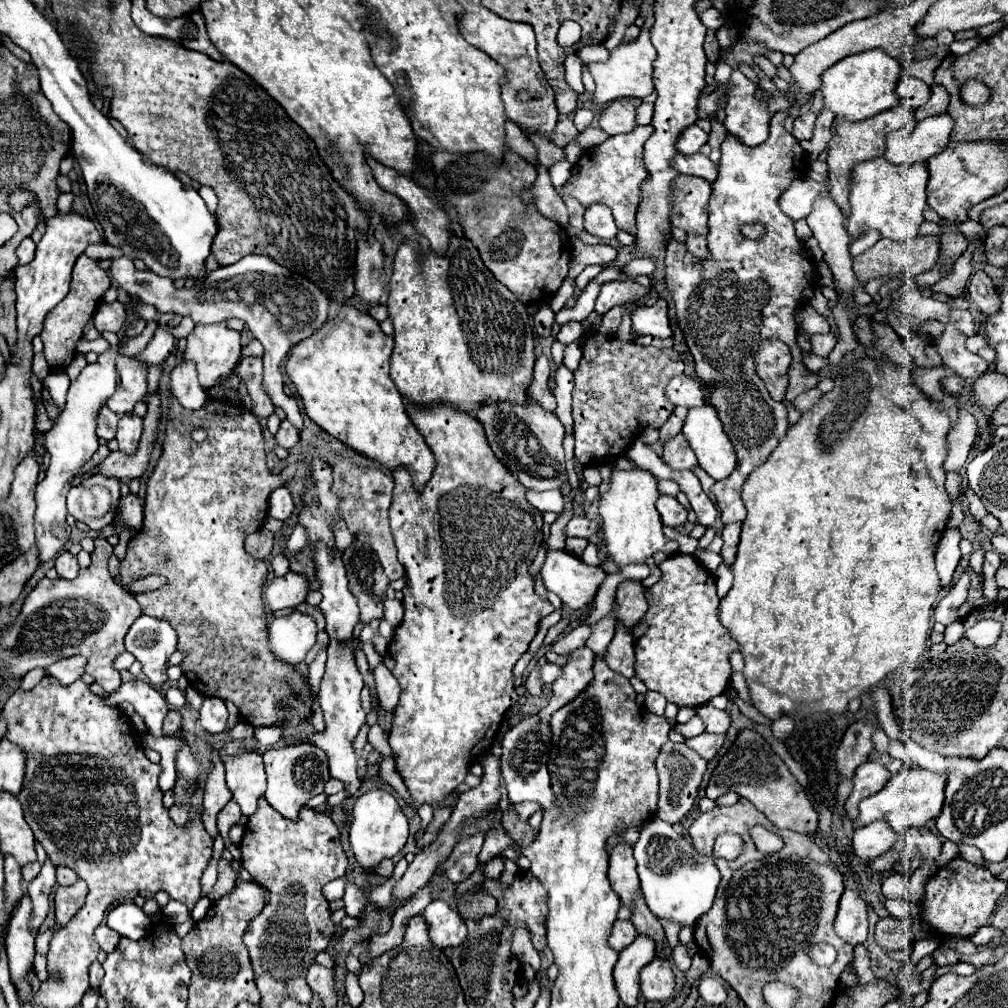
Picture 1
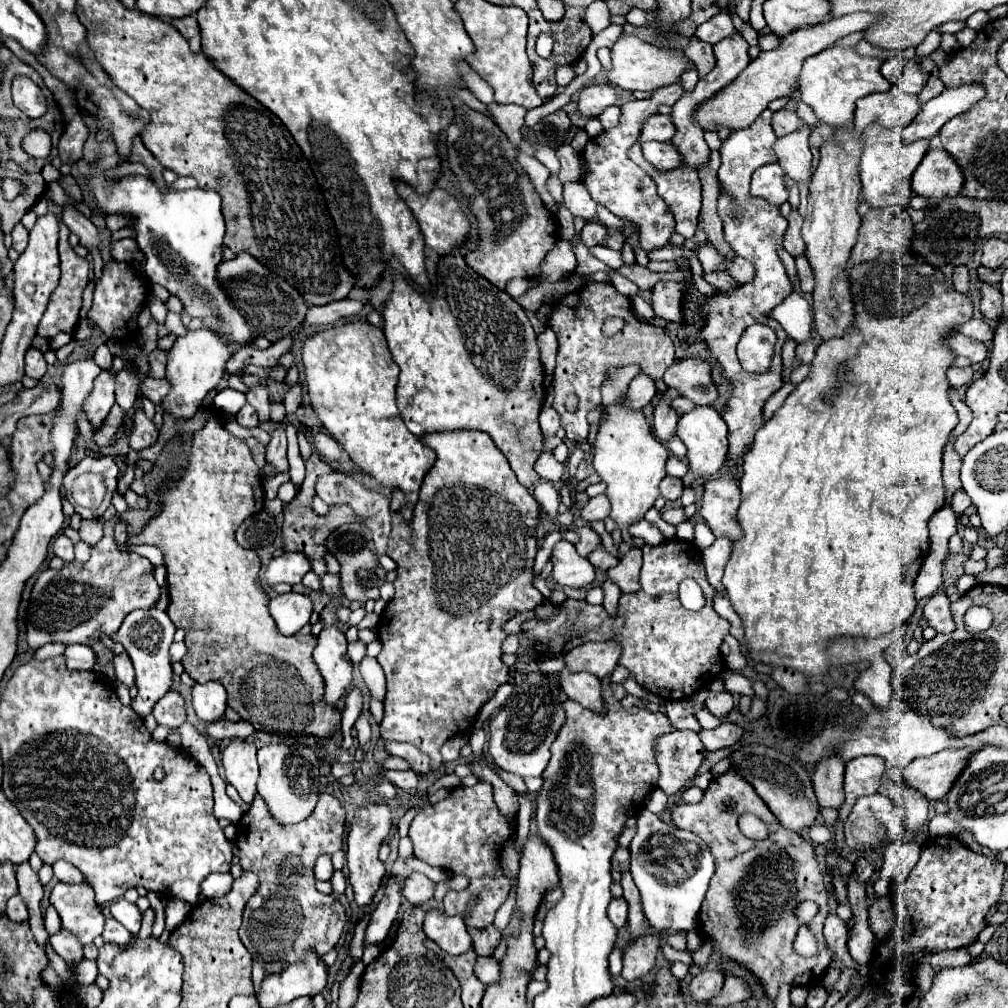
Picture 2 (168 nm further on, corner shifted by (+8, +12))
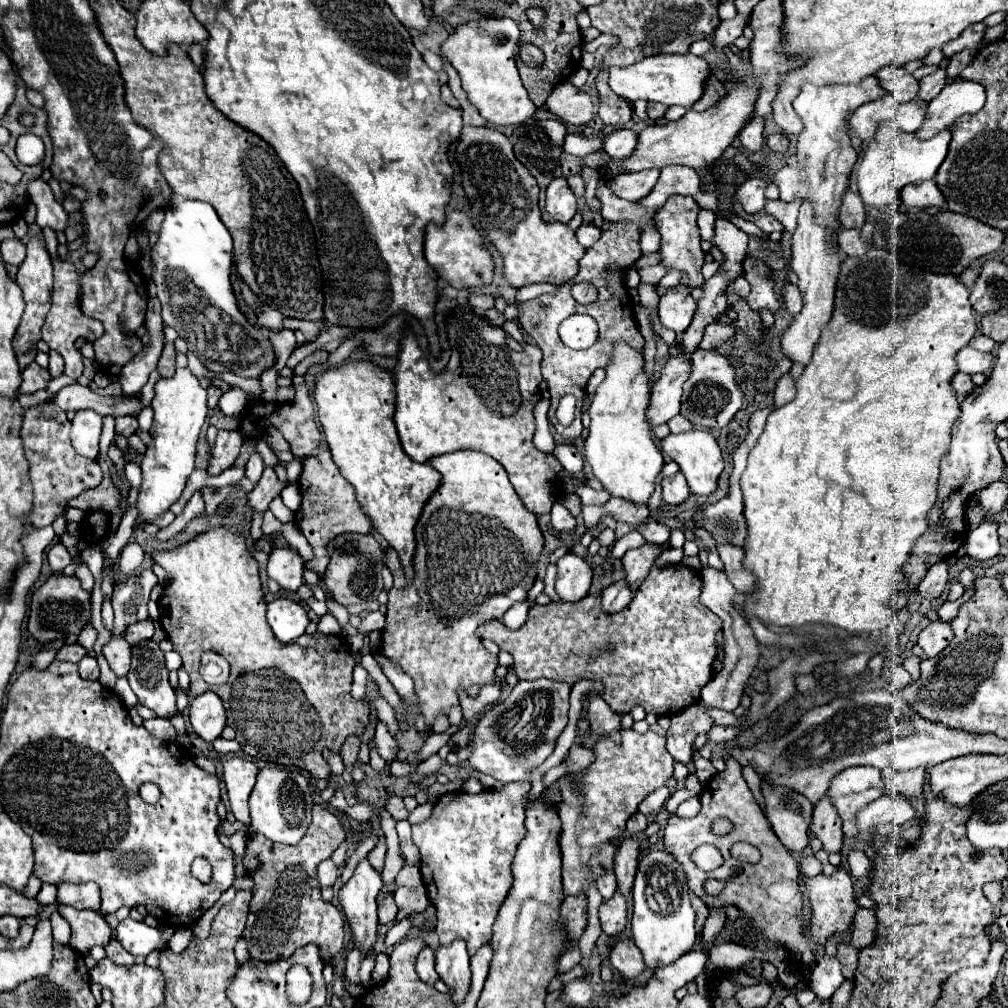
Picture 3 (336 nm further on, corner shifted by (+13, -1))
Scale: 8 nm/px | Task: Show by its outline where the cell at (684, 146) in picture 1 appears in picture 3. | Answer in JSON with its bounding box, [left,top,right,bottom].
[603,128,637,158]

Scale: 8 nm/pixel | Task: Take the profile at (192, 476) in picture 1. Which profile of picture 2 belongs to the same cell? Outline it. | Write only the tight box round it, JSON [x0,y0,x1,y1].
[128,411,340,737]

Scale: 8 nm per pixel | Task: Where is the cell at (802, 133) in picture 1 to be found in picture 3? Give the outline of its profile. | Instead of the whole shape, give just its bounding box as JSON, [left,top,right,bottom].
[765,134,789,154]

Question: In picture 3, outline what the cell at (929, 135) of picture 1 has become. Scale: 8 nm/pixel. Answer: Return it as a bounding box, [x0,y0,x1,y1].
[917,78,985,138]

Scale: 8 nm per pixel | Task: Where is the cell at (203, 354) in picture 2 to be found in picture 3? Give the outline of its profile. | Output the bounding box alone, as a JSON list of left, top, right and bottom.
[133,368,207,528]

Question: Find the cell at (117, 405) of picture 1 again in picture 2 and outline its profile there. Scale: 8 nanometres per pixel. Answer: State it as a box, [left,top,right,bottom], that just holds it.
[84,371,116,429]

